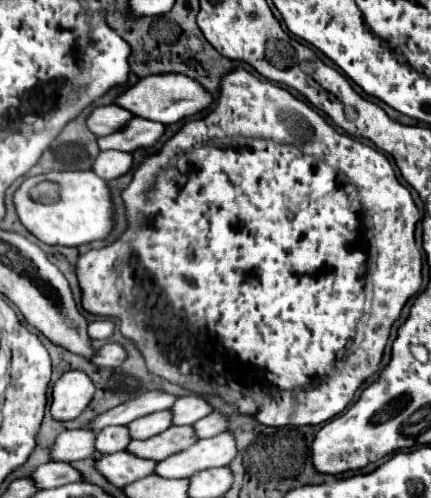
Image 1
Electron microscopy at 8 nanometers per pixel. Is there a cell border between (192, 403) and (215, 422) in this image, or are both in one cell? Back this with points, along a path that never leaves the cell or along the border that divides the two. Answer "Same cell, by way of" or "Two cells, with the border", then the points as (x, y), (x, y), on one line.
Two cells, with the border (194, 425), (195, 422), (197, 422), (197, 420), (200, 420), (201, 418), (208, 416), (209, 414), (211, 414), (211, 412), (214, 412)

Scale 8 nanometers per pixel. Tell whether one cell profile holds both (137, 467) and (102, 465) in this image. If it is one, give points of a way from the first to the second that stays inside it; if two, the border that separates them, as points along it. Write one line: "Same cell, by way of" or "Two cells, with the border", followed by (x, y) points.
Same cell, by way of (122, 467)

